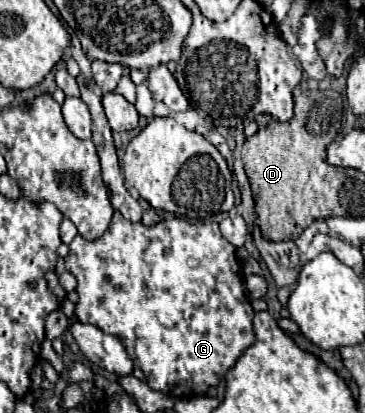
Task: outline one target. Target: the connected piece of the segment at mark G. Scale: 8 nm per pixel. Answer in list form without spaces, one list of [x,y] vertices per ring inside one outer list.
[[[118,211],[112,217],[112,223],[108,227],[108,231],[104,233],[104,237],[96,239],[96,241],[86,241],[84,237],[76,235],[74,241],[70,243],[70,253],[66,255],[66,269],[76,277],[78,281],[78,295],[80,301],[76,305],[76,317],[82,323],[92,323],[96,327],[100,327],[104,333],[116,335],[126,348],[129,357],[132,359],[134,366],[144,371],[146,375],[146,385],[154,391],[162,391],[162,393],[170,393],[174,397],[194,397],[194,395],[204,395],[208,387],[216,387],[220,383],[220,379],[226,375],[228,369],[232,369],[238,361],[238,357],[254,343],[254,329],[252,329],[252,317],[254,317],[254,309],[250,299],[246,297],[244,291],[244,279],[242,279],[242,267],[236,259],[236,247],[230,245],[216,222],[204,222],[200,219],[192,221],[187,217],[171,216],[166,219],[146,227],[142,223],[132,223],[128,219],[124,219]]]

